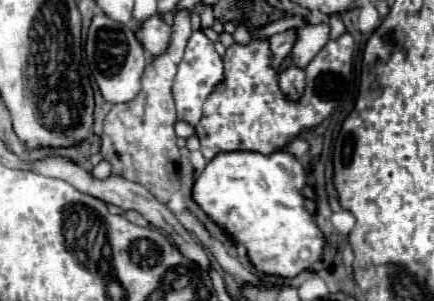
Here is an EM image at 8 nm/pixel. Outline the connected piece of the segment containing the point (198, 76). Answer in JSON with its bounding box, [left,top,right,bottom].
[173,31,225,125]

